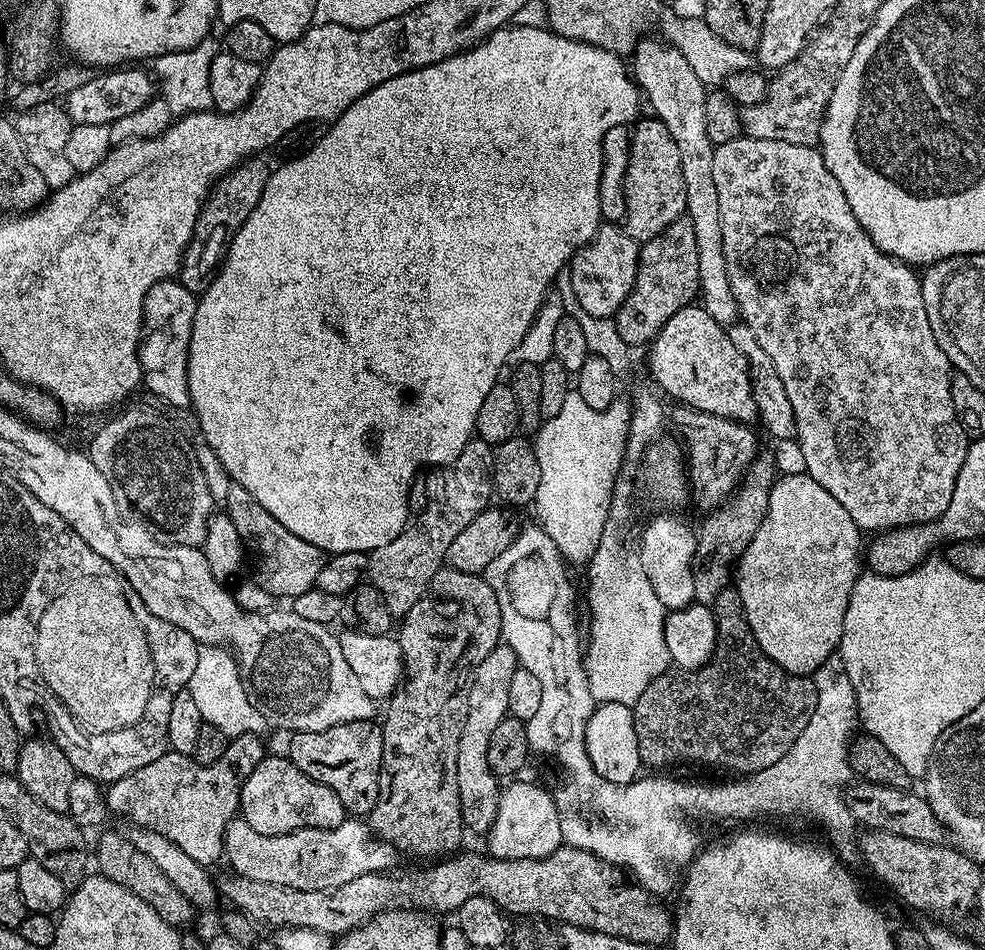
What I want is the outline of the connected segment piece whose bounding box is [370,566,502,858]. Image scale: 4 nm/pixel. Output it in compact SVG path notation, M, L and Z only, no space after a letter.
M447 566L442 567L438 570L438 574L434 574L430 586L424 591L422 598L418 598L418 602L414 602L414 606L410 606L410 610L399 621L398 639L400 649L404 655L404 678L400 687L392 693L390 699L387 701L386 707L388 707L388 709L384 712L384 720L382 719L384 737L382 738L380 793L378 794L378 802L374 806L372 813L370 813L370 827L379 839L385 840L385 842L391 844L393 848L399 850L401 853L410 852L412 854L417 853L420 856L444 858L459 849L456 847L459 846L460 839L466 835L462 810L460 809L460 799L458 798L458 778L456 777L458 738L462 738L462 726L468 717L468 699L470 698L470 686L472 685L474 674L478 670L478 666L482 666L482 661L486 659L486 654L490 654L497 648L502 640L500 634L500 607L498 606L498 598L494 594L494 590L490 590L488 581L483 575L474 572L454 570Z

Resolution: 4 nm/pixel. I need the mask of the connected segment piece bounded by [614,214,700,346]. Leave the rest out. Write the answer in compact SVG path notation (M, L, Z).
M685 214L674 222L670 222L670 226L662 230L662 234L640 244L636 285L630 290L626 302L622 302L622 306L614 317L618 326L618 334L622 334L622 342L626 342L629 346L651 345L656 335L662 330L662 326L666 326L666 322L674 314L678 314L678 310L689 307L697 299L699 292L697 235L694 234L694 222Z

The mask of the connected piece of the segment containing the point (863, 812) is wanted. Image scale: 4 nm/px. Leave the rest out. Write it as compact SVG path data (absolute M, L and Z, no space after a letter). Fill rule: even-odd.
M856 782L847 789L846 799L857 825L865 829L898 834L902 838L914 838L927 844L939 844L945 839L943 836L946 836L946 829L938 822L934 810L930 810L927 800L923 795L916 793L915 796L908 788Z

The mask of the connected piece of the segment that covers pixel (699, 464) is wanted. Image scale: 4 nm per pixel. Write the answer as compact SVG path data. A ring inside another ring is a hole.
M676 406L673 412L671 409L670 424L671 422L680 431L681 438L685 440L688 446L688 452L686 448L686 476L690 481L691 499L693 496L704 507L704 510L711 510L736 491L737 484L744 477L744 471L755 462L758 447L756 448L756 436L751 432L753 429L738 420L698 412L695 408L687 406Z

